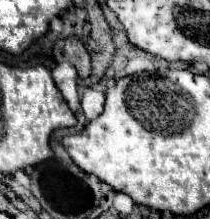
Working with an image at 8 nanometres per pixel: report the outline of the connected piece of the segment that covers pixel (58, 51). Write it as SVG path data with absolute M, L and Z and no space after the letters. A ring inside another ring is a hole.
M70 37L70 39L58 39L56 45L54 45L54 57L56 61L68 61L76 67L78 71L78 77L86 79L90 77L90 71L92 71L92 65L90 65L90 55L86 51L86 47Z

